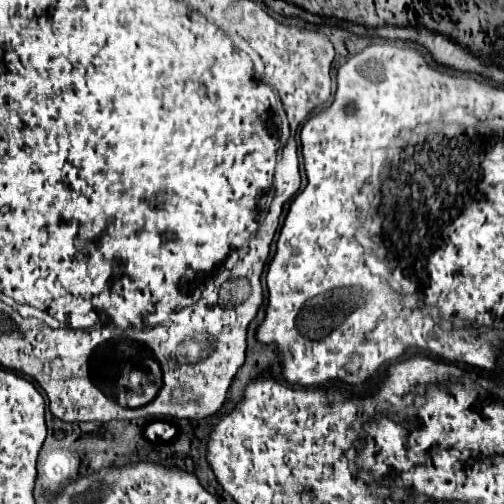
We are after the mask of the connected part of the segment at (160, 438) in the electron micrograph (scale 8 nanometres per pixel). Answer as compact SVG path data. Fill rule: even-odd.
M152 422L146 426L146 438L150 438L150 442L154 444L166 444L172 442L172 438L178 436L178 428L170 422Z

